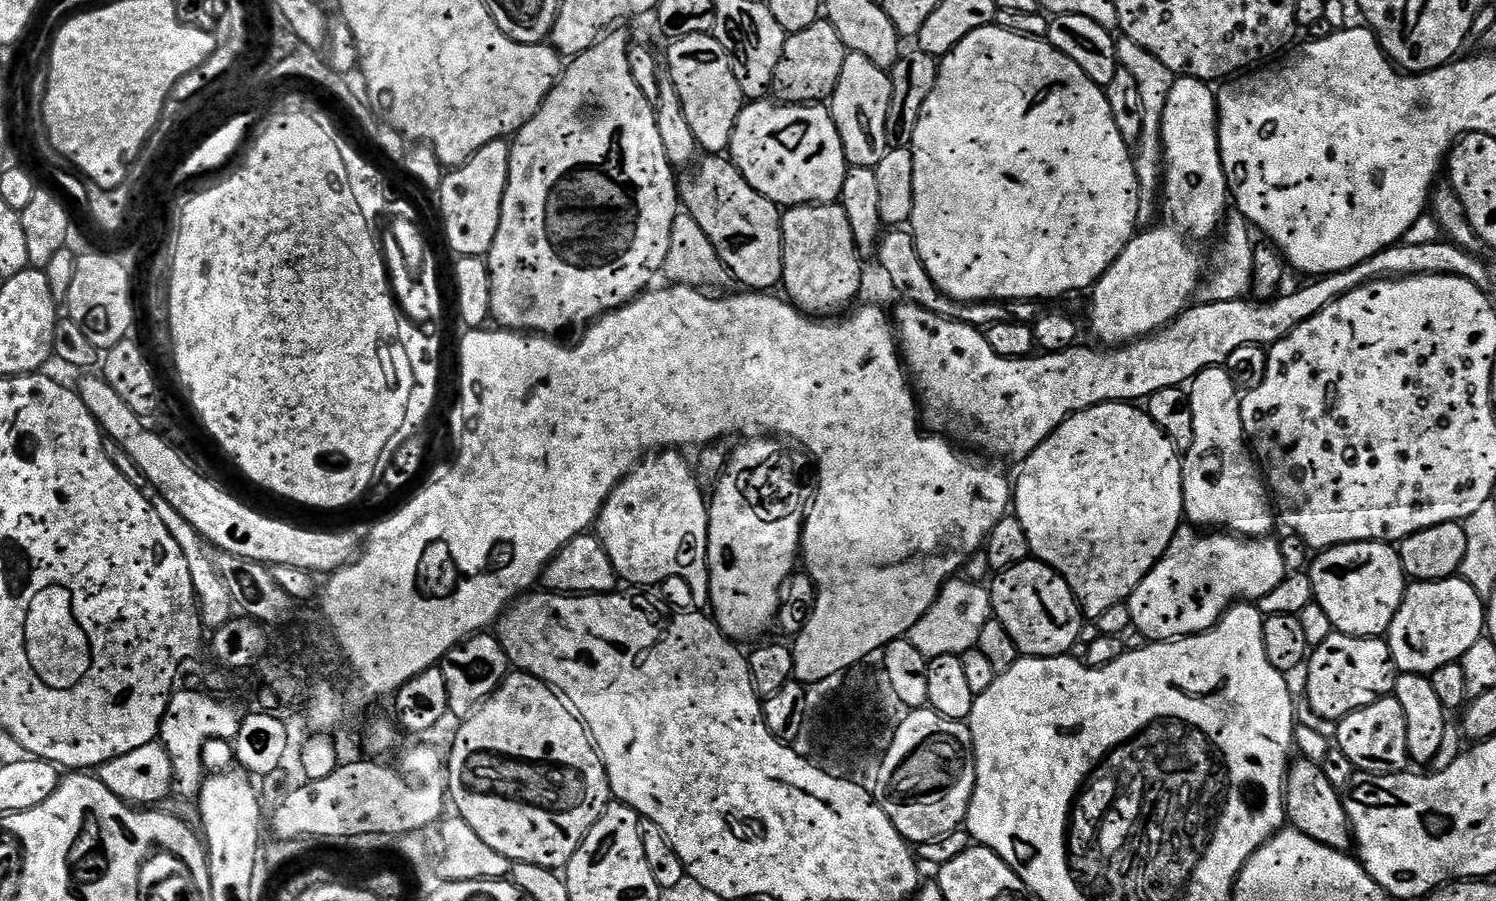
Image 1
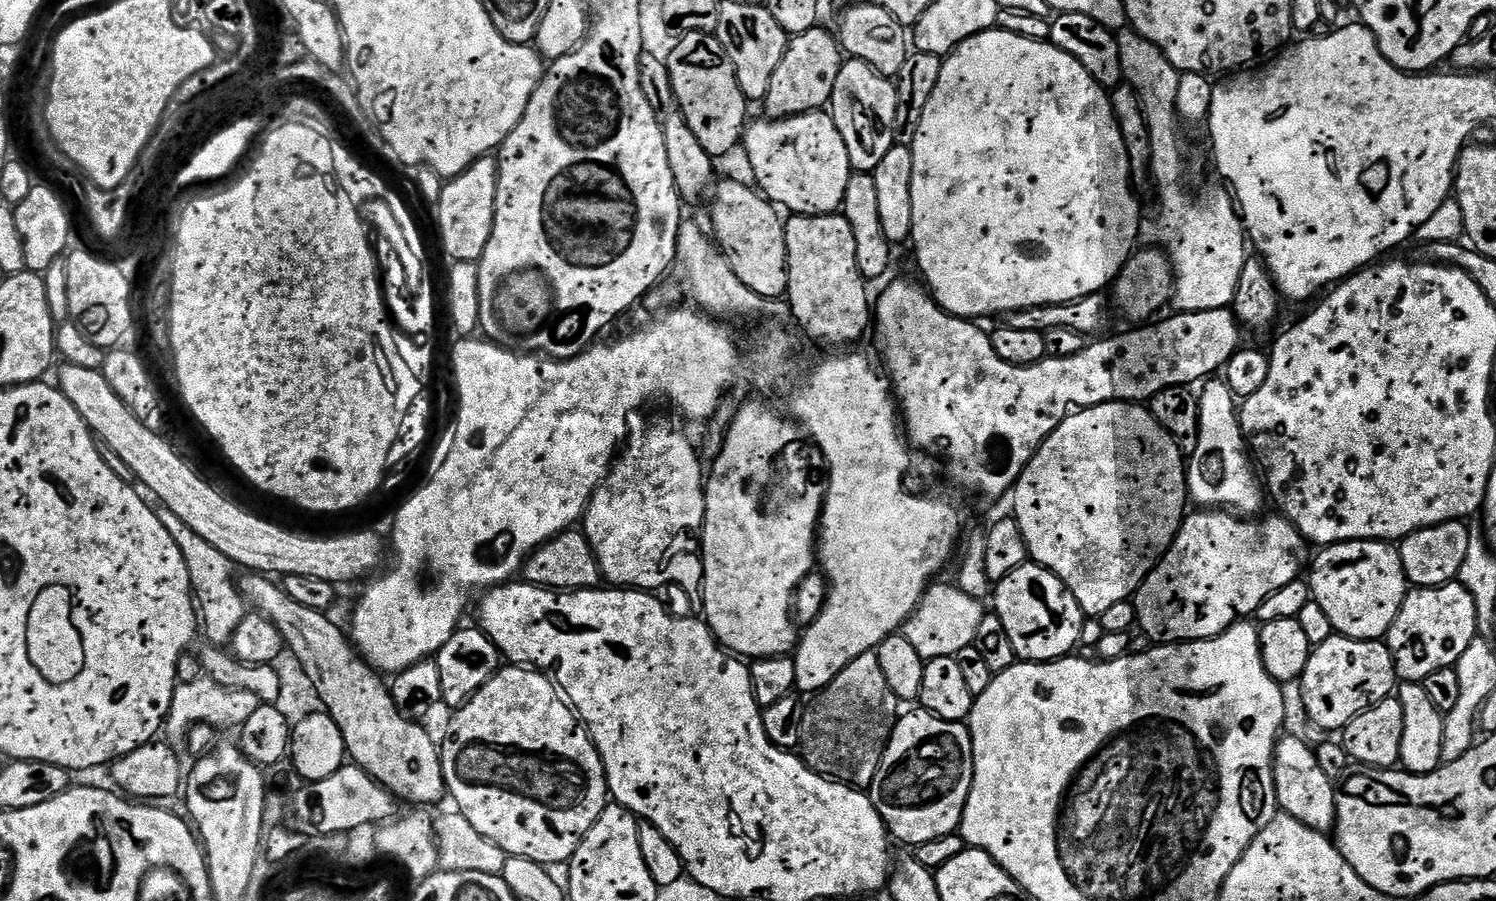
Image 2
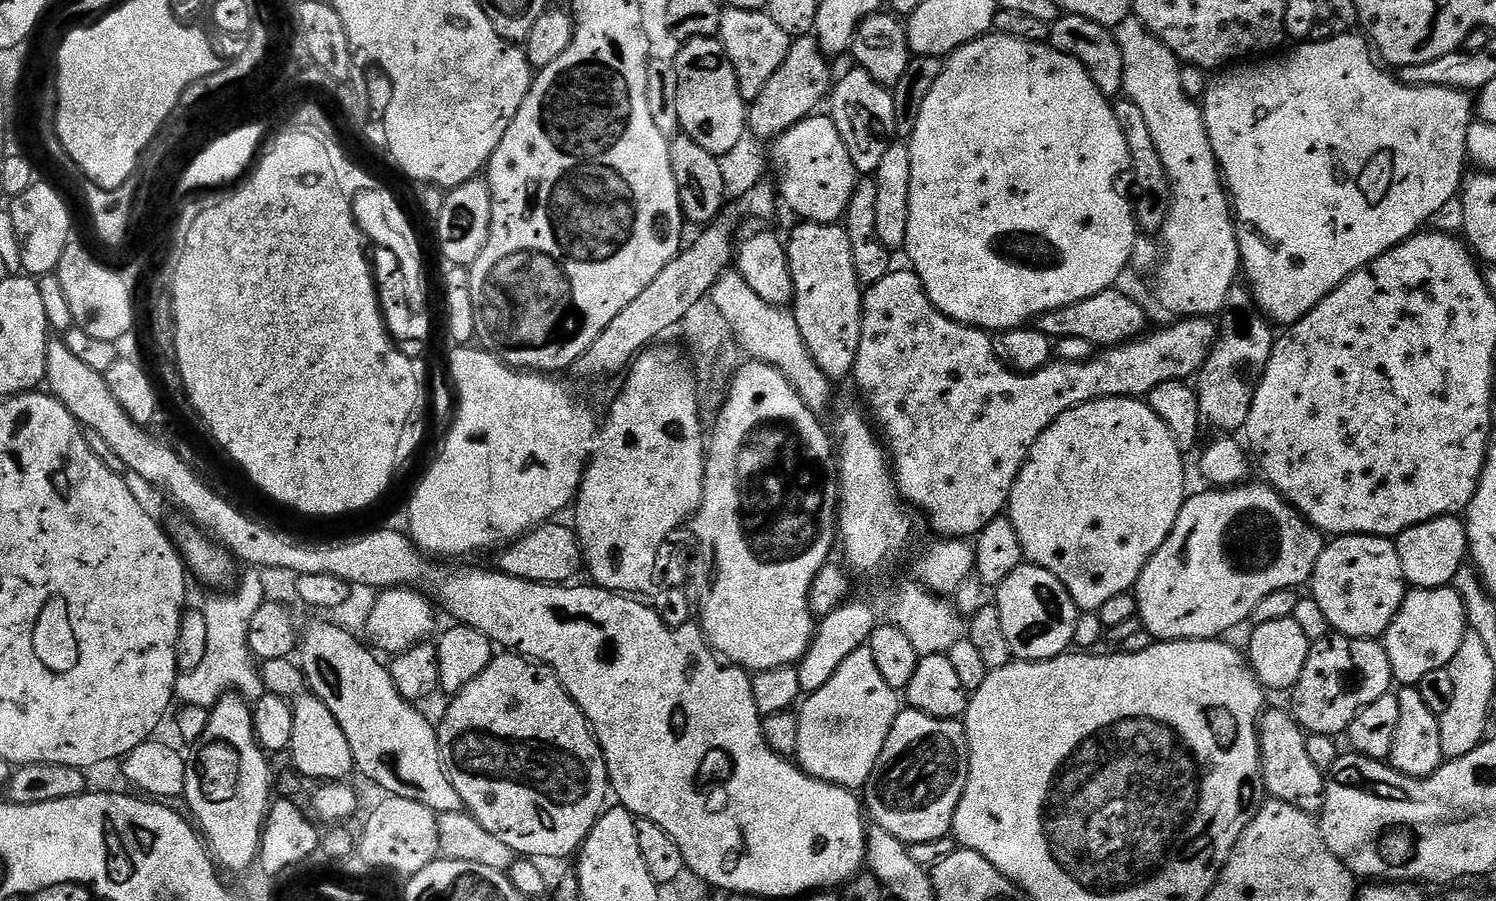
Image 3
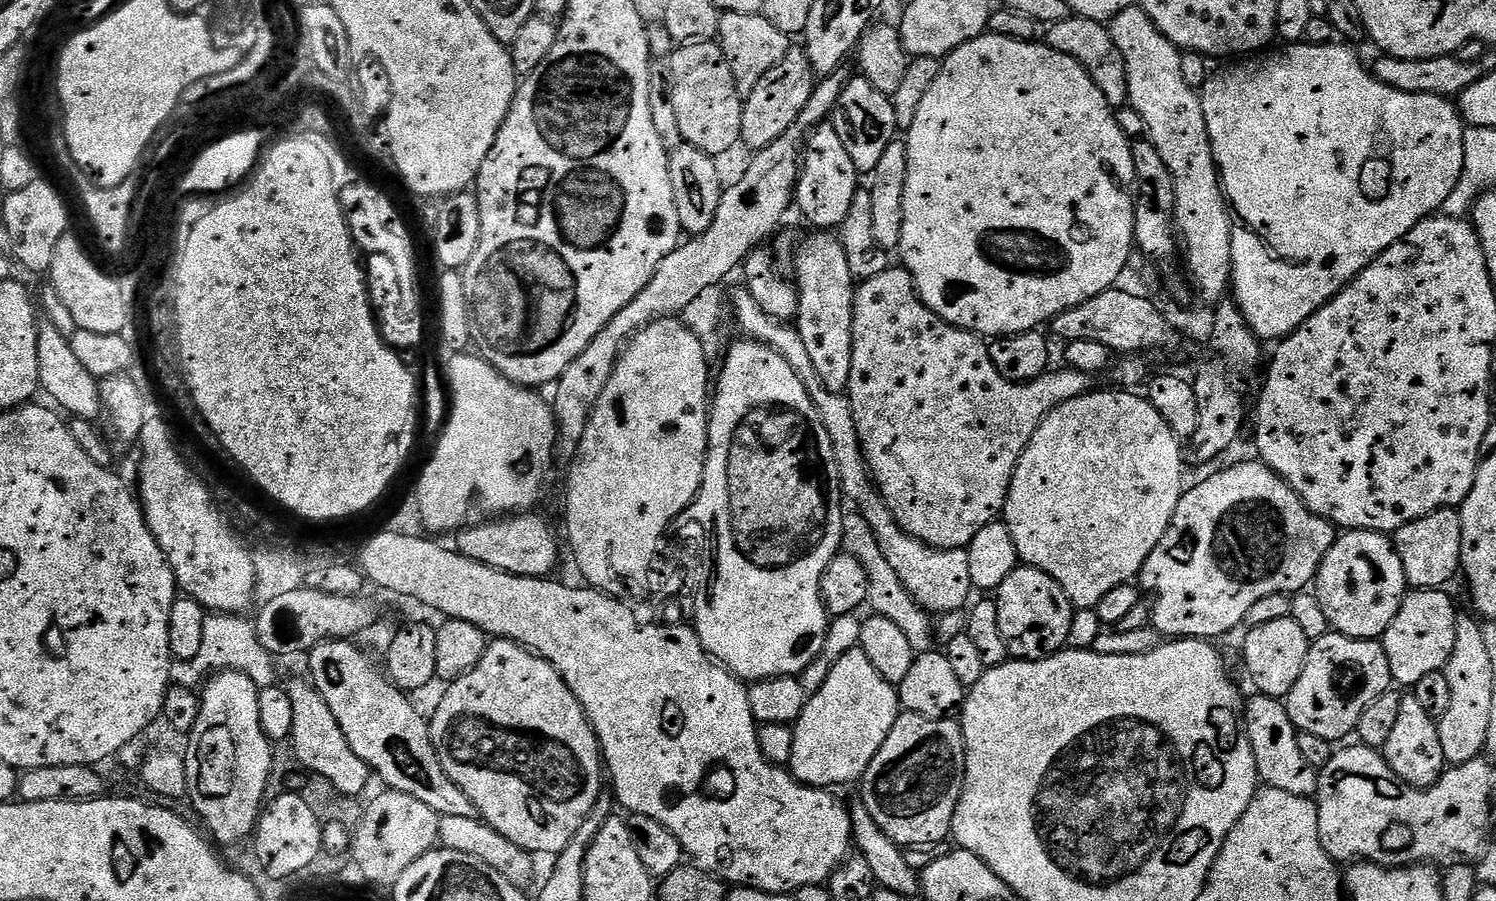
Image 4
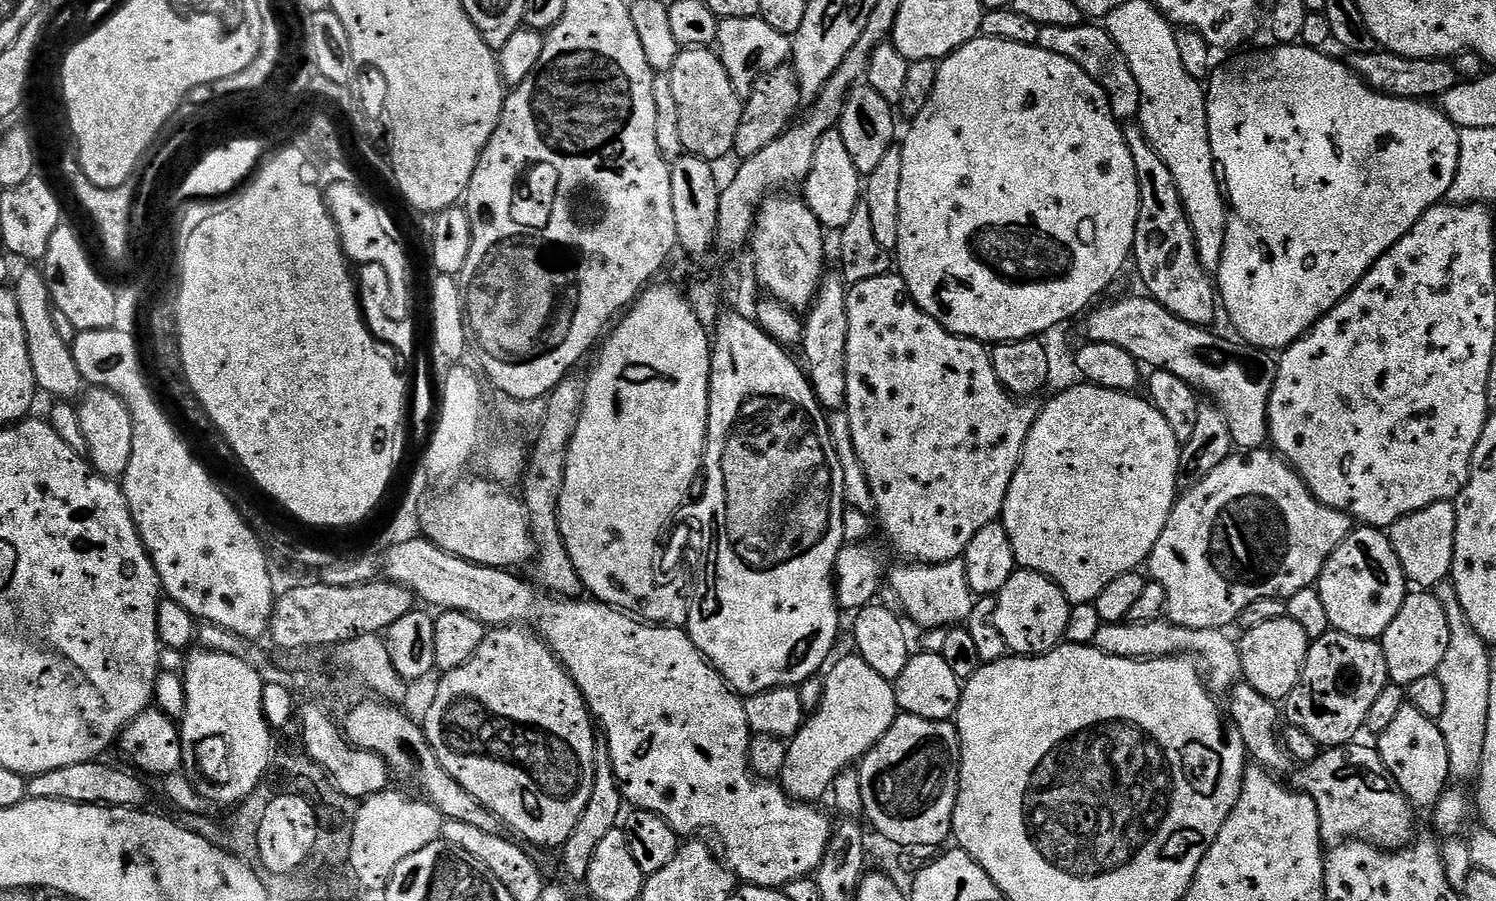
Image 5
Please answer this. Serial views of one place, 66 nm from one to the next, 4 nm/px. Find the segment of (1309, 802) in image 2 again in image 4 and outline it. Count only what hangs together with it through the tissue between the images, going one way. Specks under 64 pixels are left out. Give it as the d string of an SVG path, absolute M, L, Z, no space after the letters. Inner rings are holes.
M1249 695L1242 719L1250 738L1250 746L1254 750L1254 762L1261 781L1274 790L1286 790L1286 794L1315 797L1318 772L1310 767L1306 758L1302 758L1302 750L1298 747L1296 737L1298 729L1294 722L1290 722L1287 703L1274 696Z

